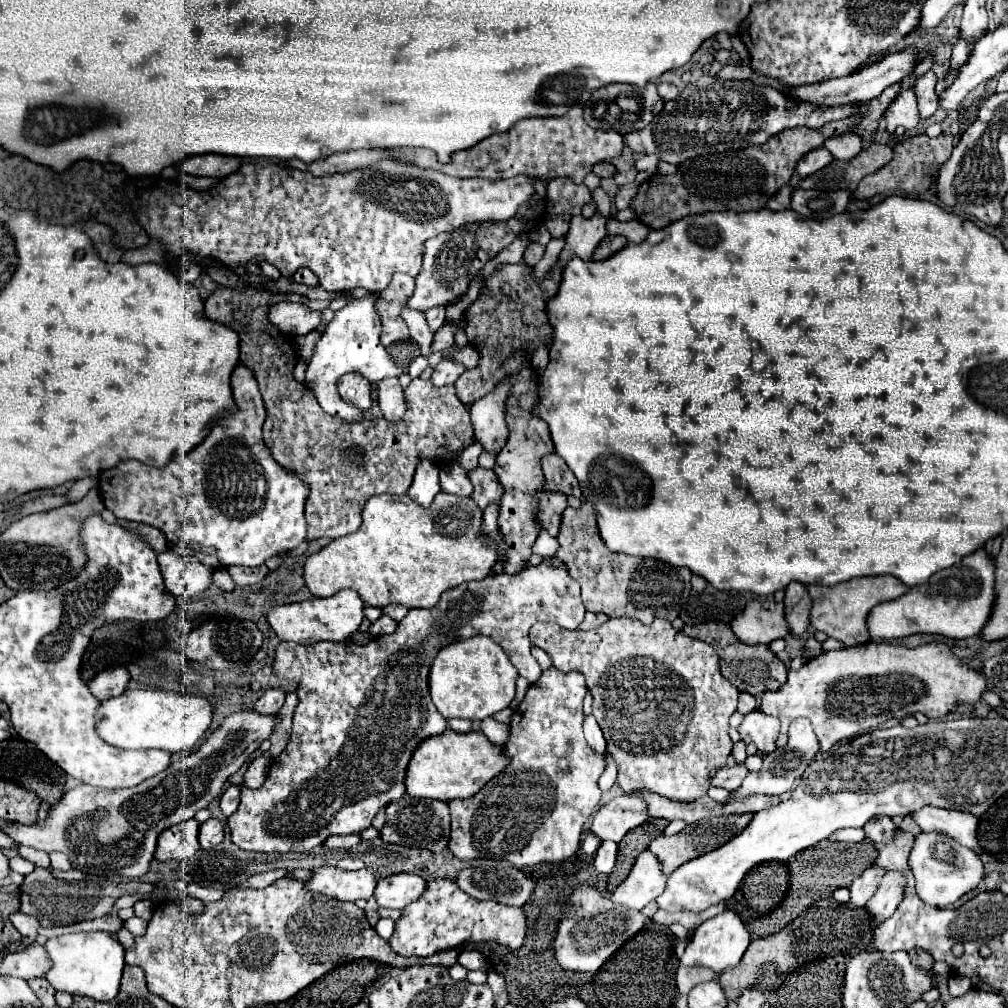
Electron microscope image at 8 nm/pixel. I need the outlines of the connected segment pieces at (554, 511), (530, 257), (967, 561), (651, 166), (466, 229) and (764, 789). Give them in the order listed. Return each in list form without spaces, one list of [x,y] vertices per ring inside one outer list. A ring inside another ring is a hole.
[[[537,492],[535,500],[539,504],[539,526],[541,530],[549,532],[549,536],[557,536],[559,534],[559,526],[561,526],[561,514],[567,508],[567,498],[563,494],[549,494],[549,492]]]
[[[531,242],[531,244],[527,246],[527,250],[525,250],[525,256],[523,256],[525,264],[535,266],[535,264],[543,258],[543,252],[545,252],[545,246],[541,246],[541,244],[537,244],[537,242]]]
[[[979,548],[963,558],[953,568],[933,574],[927,582],[913,586],[897,600],[883,602],[869,614],[871,640],[903,638],[919,632],[943,634],[947,638],[971,638],[981,634],[983,626],[991,618],[995,602],[995,560]]]
[[[656,154],[645,155],[635,162],[635,168],[637,171],[645,171],[650,175],[655,175],[658,173],[659,161],[660,159]]]
[[[533,194],[521,208],[519,212],[501,222],[475,222],[475,224],[465,224],[461,228],[455,228],[451,232],[445,232],[437,238],[431,238],[425,242],[425,258],[423,258],[423,268],[417,276],[417,286],[413,296],[409,298],[409,306],[415,310],[425,312],[427,308],[433,308],[437,304],[453,304],[461,294],[467,292],[467,286],[471,278],[489,262],[495,258],[503,248],[507,248],[517,234],[527,232],[531,228],[533,220],[533,206],[537,204],[537,194]]]
[[[801,718],[795,720],[789,726],[789,742],[785,748],[775,750],[773,754],[767,754],[763,758],[763,768],[759,772],[749,772],[749,776],[743,780],[743,786],[737,788],[737,792],[731,794],[731,798],[741,798],[741,796],[749,796],[749,794],[783,794],[787,790],[791,790],[793,780],[801,778],[801,774],[805,772],[805,768],[815,760],[815,754],[819,752],[819,740],[811,728],[811,722]]]

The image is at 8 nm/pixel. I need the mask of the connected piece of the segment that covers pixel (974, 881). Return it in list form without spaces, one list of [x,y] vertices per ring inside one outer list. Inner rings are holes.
[[[919,834],[909,856],[909,866],[917,880],[917,894],[921,896],[921,900],[937,908],[955,904],[961,896],[975,890],[985,876],[983,862],[973,850],[961,848],[957,842],[949,840],[949,836],[941,834]]]

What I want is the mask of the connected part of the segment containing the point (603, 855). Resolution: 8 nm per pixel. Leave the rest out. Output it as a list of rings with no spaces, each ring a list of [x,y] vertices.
[[[603,842],[595,854],[595,868],[597,872],[601,874],[611,874],[613,866],[615,866],[615,860],[617,860],[617,844],[615,842]]]

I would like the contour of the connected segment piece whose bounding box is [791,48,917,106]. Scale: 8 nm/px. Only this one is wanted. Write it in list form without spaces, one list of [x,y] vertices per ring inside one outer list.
[[[905,48],[901,52],[887,54],[881,62],[865,66],[865,68],[861,68],[861,70],[849,74],[849,76],[833,78],[833,80],[825,80],[825,82],[817,82],[817,84],[807,84],[807,86],[797,86],[791,92],[793,92],[793,98],[813,102],[813,104],[837,106],[837,104],[849,104],[849,102],[865,102],[865,100],[877,98],[887,86],[891,86],[895,82],[901,82],[901,78],[905,74],[909,74],[915,64],[917,64],[917,50]]]

